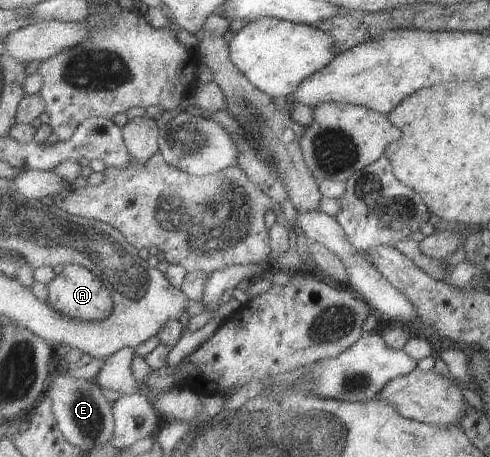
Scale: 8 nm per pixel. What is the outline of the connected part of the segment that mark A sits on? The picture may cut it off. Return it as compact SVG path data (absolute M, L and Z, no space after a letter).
M75 264L63 265L62 271L55 274L47 284L45 301L61 315L86 322L104 320L111 313L113 307L110 293L105 289L102 281L86 267Z

